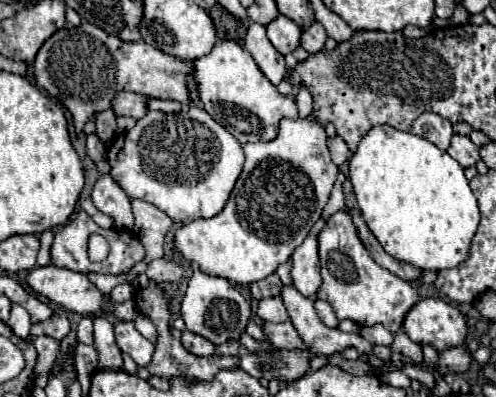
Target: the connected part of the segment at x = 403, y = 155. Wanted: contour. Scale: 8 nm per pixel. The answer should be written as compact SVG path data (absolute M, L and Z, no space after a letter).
M387 124L373 126L361 138L357 150L349 158L349 180L353 184L363 220L385 252L393 258L409 262L421 270L439 272L445 268L455 268L469 256L471 238L479 226L477 200L459 162L453 160L445 150L439 150L433 142L411 132L395 130Z

